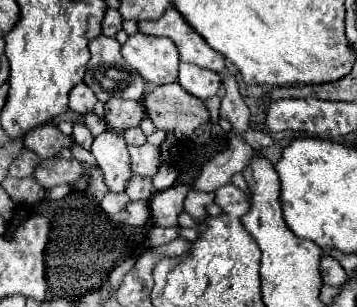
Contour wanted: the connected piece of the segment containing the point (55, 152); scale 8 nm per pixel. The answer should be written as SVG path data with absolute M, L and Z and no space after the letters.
M49 122L29 130L23 138L23 144L33 150L39 158L53 158L61 154L61 148L69 148L71 136L61 134L59 128Z

